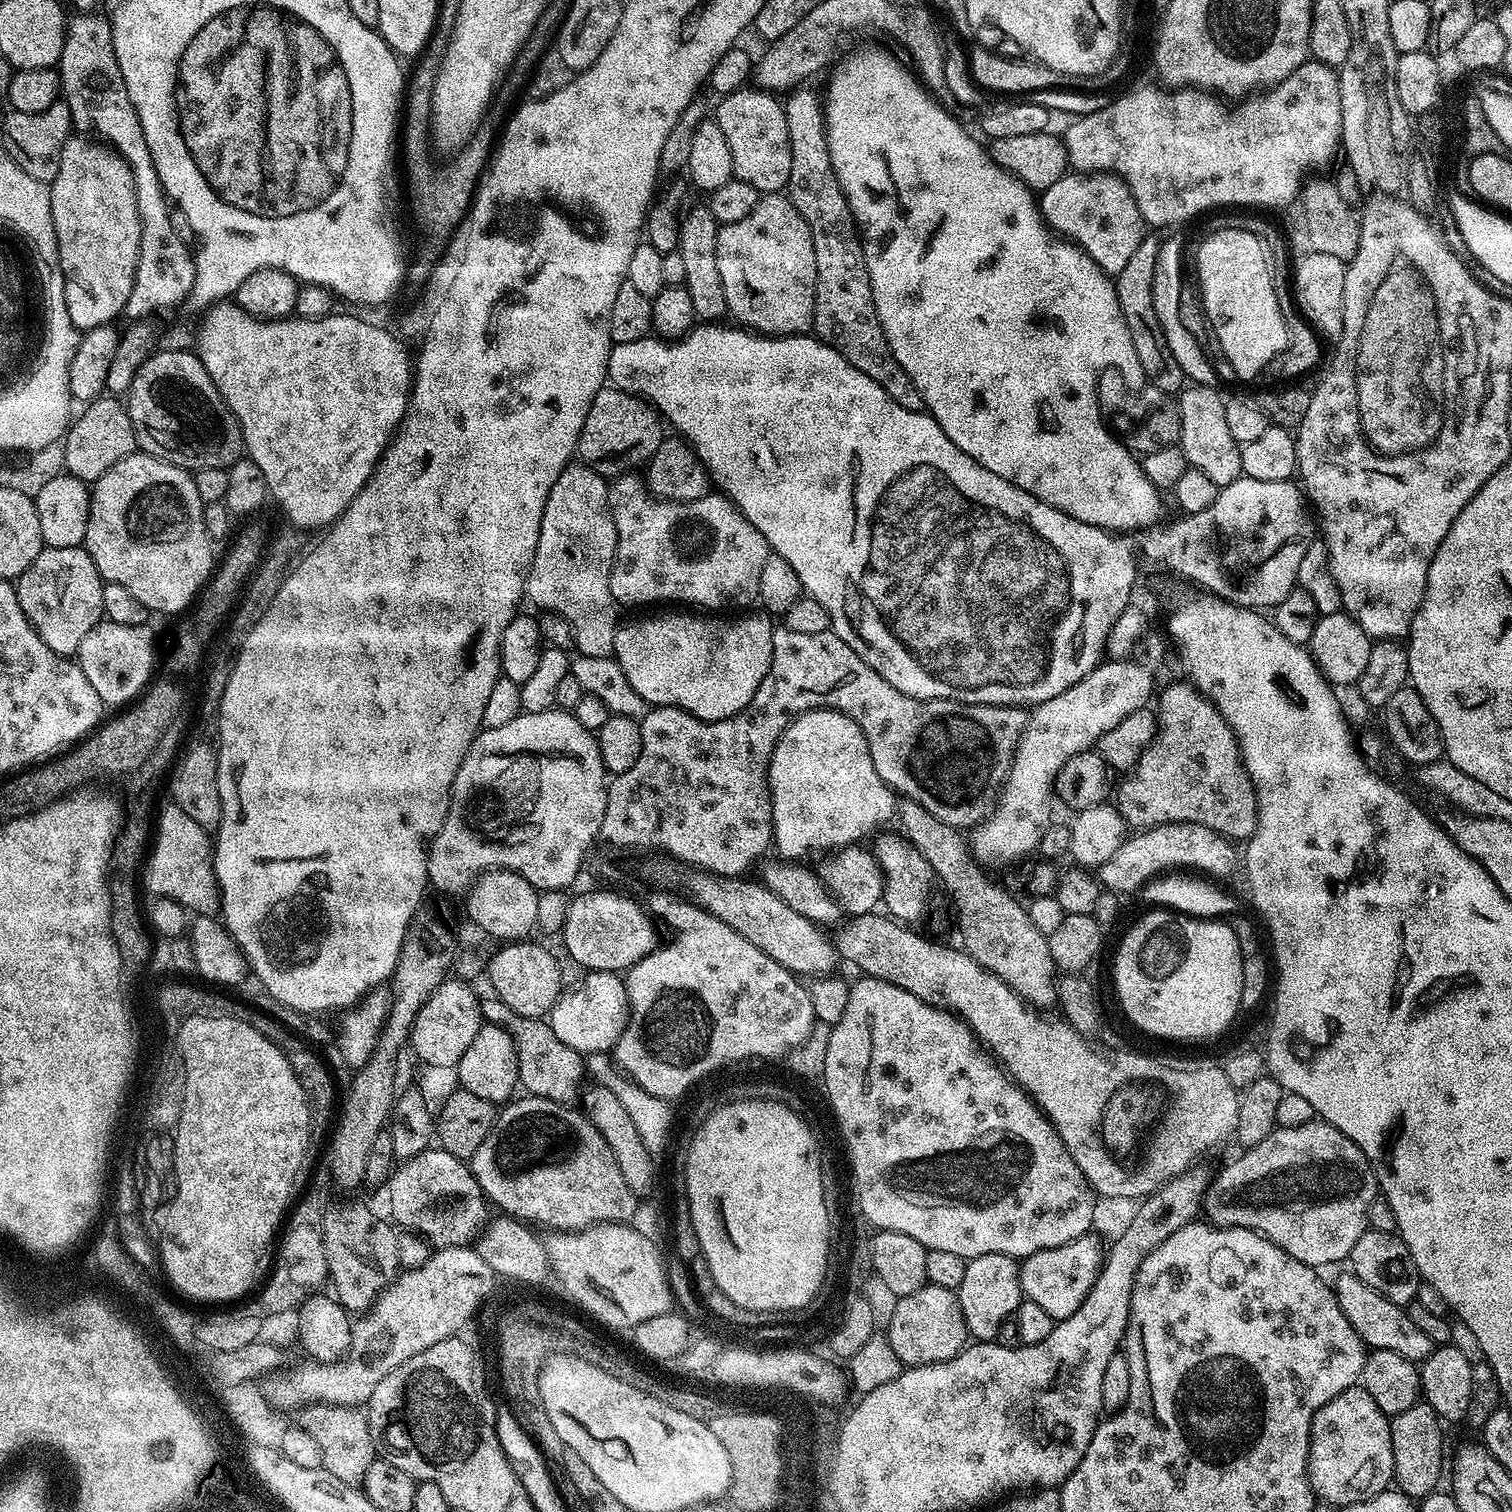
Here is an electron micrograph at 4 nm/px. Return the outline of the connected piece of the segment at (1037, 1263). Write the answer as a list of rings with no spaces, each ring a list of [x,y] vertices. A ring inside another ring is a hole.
[[[1096,1234],[1079,1236],[1076,1240],[1050,1250],[1038,1250],[1023,1257],[1020,1264],[1020,1290],[1027,1299],[1038,1302],[1054,1321],[1065,1320],[1078,1310],[1090,1286],[1096,1281],[1102,1263],[1102,1248]]]

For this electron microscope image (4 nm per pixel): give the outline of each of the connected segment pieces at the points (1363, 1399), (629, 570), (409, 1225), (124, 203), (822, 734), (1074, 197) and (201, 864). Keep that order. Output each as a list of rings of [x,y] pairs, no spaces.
[[[1357,1386],[1342,1390],[1342,1394],[1338,1394],[1338,1398],[1330,1398],[1330,1402],[1326,1402],[1326,1406],[1322,1406],[1322,1410],[1318,1410],[1318,1414],[1312,1423],[1312,1451],[1308,1457],[1308,1474],[1317,1497],[1324,1504],[1357,1504],[1358,1502],[1366,1502],[1370,1498],[1374,1498],[1393,1483],[1393,1466],[1394,1454],[1390,1446],[1390,1418],[1382,1410],[1378,1410],[1378,1402],[1374,1402],[1374,1398],[1370,1398],[1370,1394],[1366,1394],[1364,1387]]]
[[[625,474],[617,476],[611,481],[608,489],[608,505],[612,507],[612,517],[616,527],[616,563],[612,566],[612,577],[610,578],[610,590],[612,597],[616,599],[617,605],[624,604],[656,604],[659,600],[681,600],[681,605],[695,606],[700,610],[724,610],[728,603],[733,600],[736,604],[748,604],[758,597],[758,578],[762,578],[762,566],[770,555],[770,549],[766,538],[753,524],[749,522],[739,511],[736,505],[723,494],[709,494],[697,501],[686,501],[684,503],[672,503],[668,500],[656,499],[645,487],[645,481],[636,474]]]
[[[428,1147],[414,1158],[403,1161],[391,1176],[388,1184],[391,1221],[405,1231],[423,1236],[436,1248],[475,1245],[488,1227],[490,1201],[478,1186],[471,1167],[443,1148]]]
[[[76,134],[62,150],[60,169],[50,182],[50,191],[70,322],[81,333],[112,324],[130,298],[140,249],[140,215],[132,171],[110,148]]]
[[[817,708],[811,712],[801,712],[796,719],[789,722],[786,730],[778,738],[778,742],[772,751],[772,757],[768,763],[768,793],[772,796],[772,839],[775,851],[780,851],[785,861],[800,862],[803,856],[808,856],[811,852],[824,852],[827,848],[844,848],[847,844],[856,844],[859,840],[867,838],[871,832],[879,833],[883,824],[888,824],[896,815],[896,805],[898,803],[897,793],[889,788],[888,783],[880,777],[878,770],[874,768],[874,758],[870,756],[870,746],[868,739],[862,734],[862,730],[841,712],[834,712],[830,708]]]
[[[1106,172],[1066,174],[1039,193],[1038,207],[1045,225],[1055,235],[1067,238],[1109,276],[1117,276],[1130,262],[1138,242],[1146,235],[1146,225],[1134,202],[1134,194],[1119,176]]]
[[[171,802],[165,804],[154,820],[154,839],[147,853],[148,869],[142,872],[143,887],[145,884],[153,892],[153,897],[178,902],[189,913],[211,916],[214,906],[220,902],[220,888],[216,884],[216,872],[212,869],[213,841],[209,833],[198,826],[190,814],[186,814],[186,810]]]

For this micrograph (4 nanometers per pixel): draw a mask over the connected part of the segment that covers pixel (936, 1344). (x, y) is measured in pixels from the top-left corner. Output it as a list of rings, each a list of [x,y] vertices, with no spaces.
[[[925,1283],[924,1287],[914,1290],[914,1294],[901,1296],[895,1303],[886,1335],[890,1346],[894,1346],[894,1354],[898,1354],[904,1365],[937,1364],[949,1360],[969,1343],[966,1318],[962,1318],[962,1306],[956,1292]]]

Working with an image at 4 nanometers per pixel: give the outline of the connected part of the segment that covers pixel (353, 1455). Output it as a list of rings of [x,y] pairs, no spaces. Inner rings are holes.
[[[308,1402],[297,1428],[306,1430],[316,1439],[318,1446],[322,1446],[324,1468],[330,1470],[334,1478],[342,1478],[342,1482],[347,1484],[359,1485],[370,1462],[377,1459],[376,1440],[372,1437],[368,1414],[363,1407]]]

